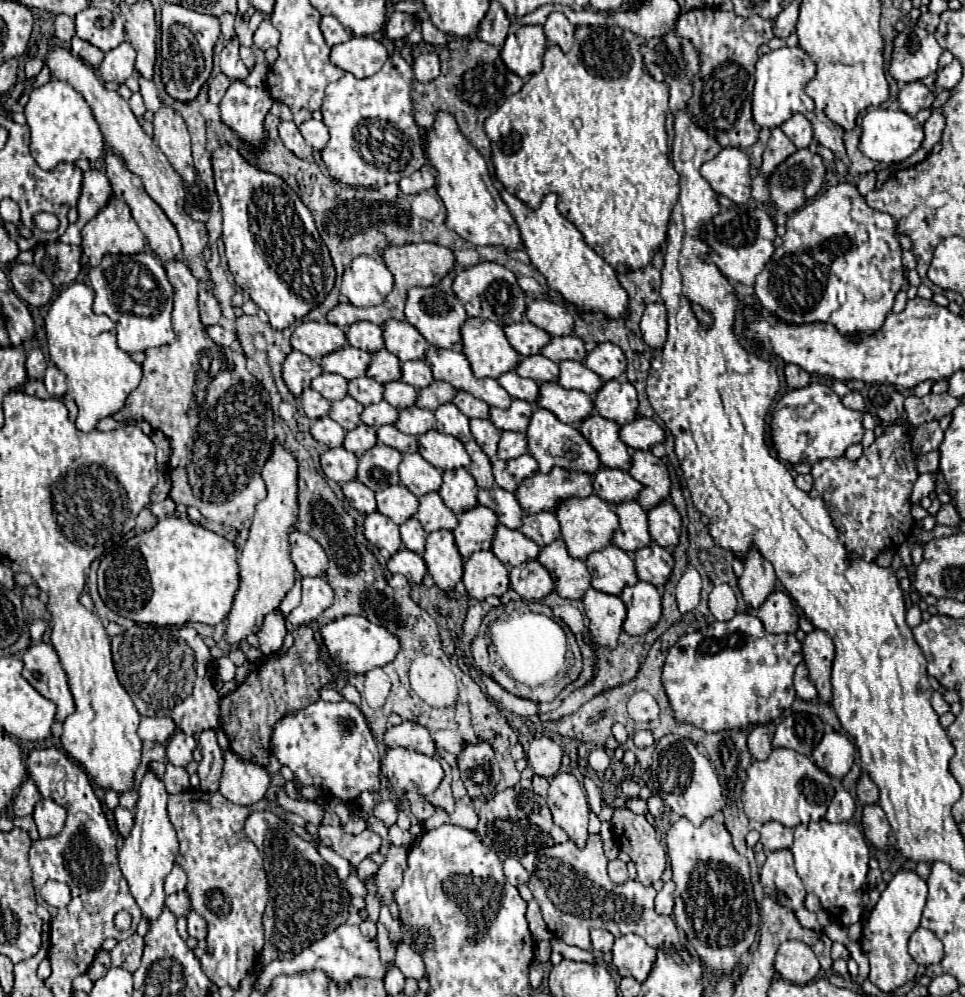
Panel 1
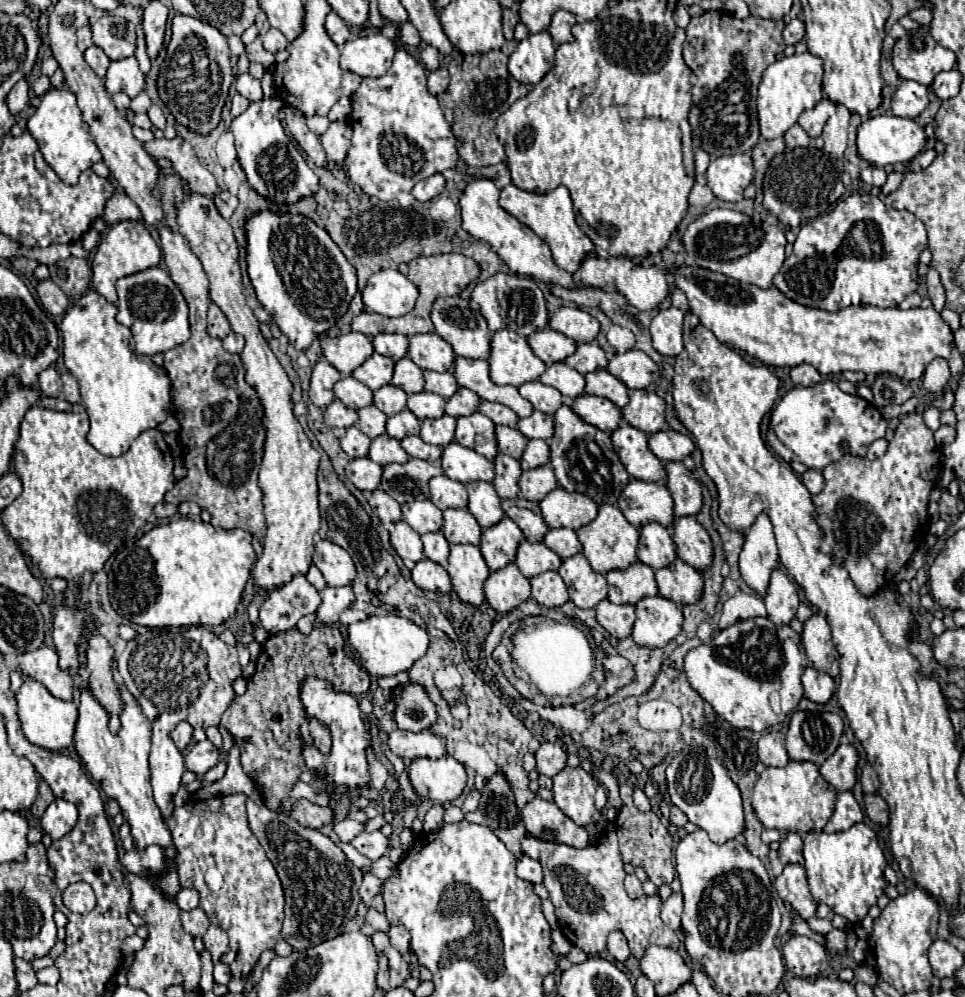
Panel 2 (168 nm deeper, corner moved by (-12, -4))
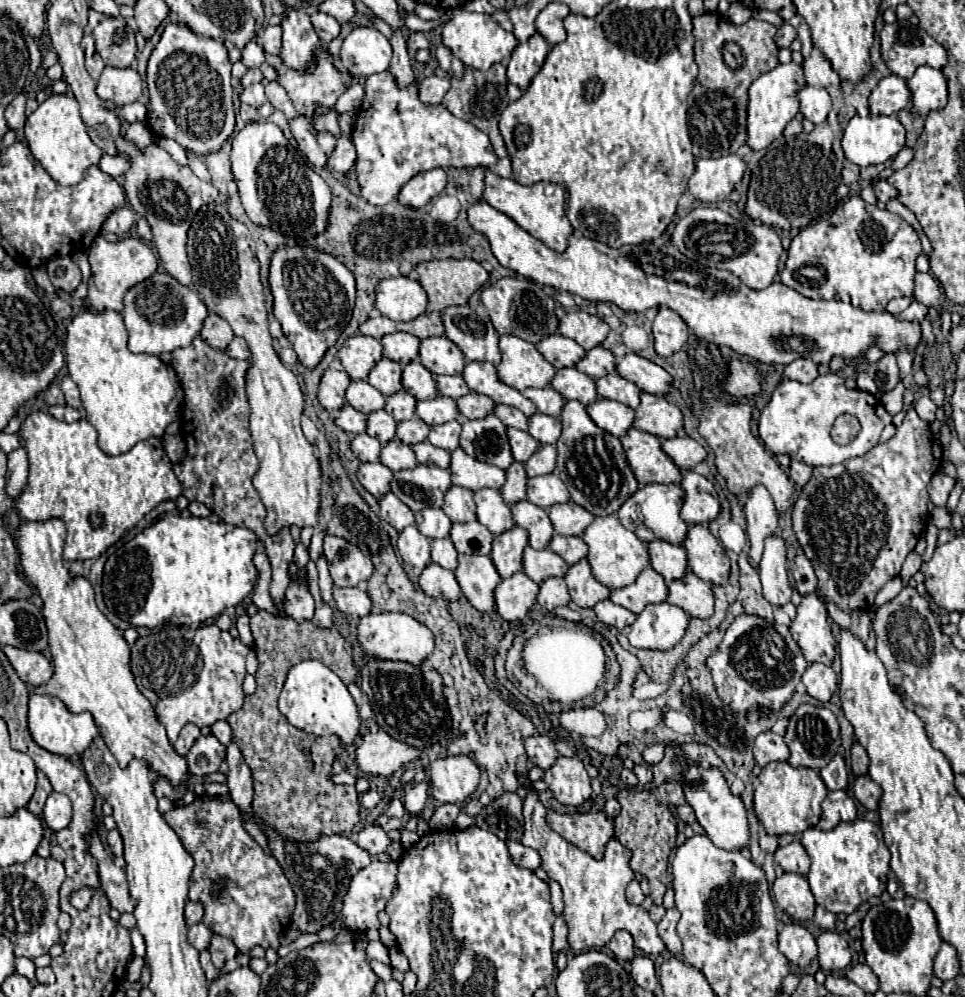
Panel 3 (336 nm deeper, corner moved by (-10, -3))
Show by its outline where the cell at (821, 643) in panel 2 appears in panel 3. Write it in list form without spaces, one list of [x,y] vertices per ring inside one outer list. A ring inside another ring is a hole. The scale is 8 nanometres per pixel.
[[[909,409],[895,437],[883,445],[875,445],[863,457],[847,459],[839,465],[831,467],[815,467],[811,481],[801,489],[797,501],[793,503],[793,531],[799,539],[805,555],[809,557],[815,575],[819,579],[819,593],[803,595],[801,605],[797,607],[797,617],[791,623],[791,635],[801,647],[805,659],[809,663],[823,663],[831,667],[835,659],[835,639],[827,621],[827,607],[821,595],[845,595],[839,589],[853,589],[853,607],[869,609],[878,591],[893,577],[899,575],[905,557],[915,549],[919,541],[919,533],[923,533],[927,523],[927,503],[929,493],[927,485],[941,467],[943,447],[937,443],[929,431],[929,425],[919,419],[915,409]],[[935,445],[939,445],[939,453],[935,453]]]

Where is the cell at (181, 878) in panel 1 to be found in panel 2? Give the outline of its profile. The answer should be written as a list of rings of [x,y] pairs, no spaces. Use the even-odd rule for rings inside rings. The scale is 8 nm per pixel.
[[[183,888],[183,890],[177,894],[175,902],[177,902],[177,906],[179,906],[181,910],[193,910],[193,908],[199,906],[199,894],[197,894],[197,890],[187,890],[187,888]]]

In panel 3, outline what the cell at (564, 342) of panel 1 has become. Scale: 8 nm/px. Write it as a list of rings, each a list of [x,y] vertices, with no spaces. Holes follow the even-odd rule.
[[[597,345],[597,347],[589,349],[589,351],[585,353],[585,357],[577,361],[575,367],[577,367],[581,373],[593,377],[593,379],[603,377],[603,375],[609,375],[609,373],[615,371],[613,353],[607,351],[607,349],[603,349],[601,345]]]

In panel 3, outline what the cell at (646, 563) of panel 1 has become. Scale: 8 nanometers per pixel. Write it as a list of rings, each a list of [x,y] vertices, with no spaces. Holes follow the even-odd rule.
[[[691,571],[681,579],[673,579],[669,585],[667,603],[681,607],[691,617],[709,617],[713,613],[713,591],[711,585]]]

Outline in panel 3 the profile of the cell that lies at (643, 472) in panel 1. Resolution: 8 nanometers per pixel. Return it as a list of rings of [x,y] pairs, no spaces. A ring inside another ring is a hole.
[[[687,469],[681,473],[681,489],[685,493],[681,507],[681,519],[685,523],[709,523],[719,515],[717,491],[705,477]]]

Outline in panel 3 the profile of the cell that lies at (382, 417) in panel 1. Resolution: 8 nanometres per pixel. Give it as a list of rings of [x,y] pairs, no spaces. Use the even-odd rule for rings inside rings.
[[[413,417],[409,421],[399,421],[397,423],[397,431],[395,435],[407,443],[407,445],[413,445],[413,443],[421,443],[427,439],[427,433],[429,433],[429,425],[425,425],[421,419]]]

